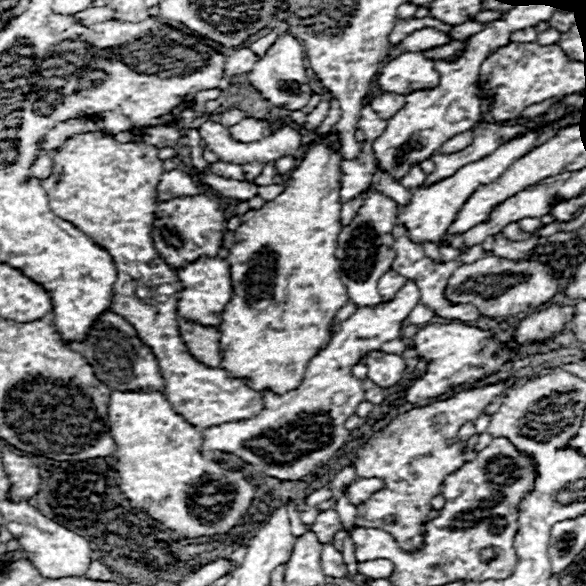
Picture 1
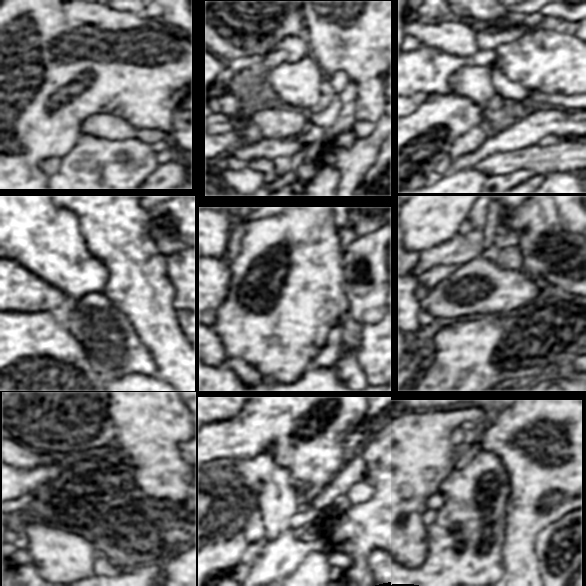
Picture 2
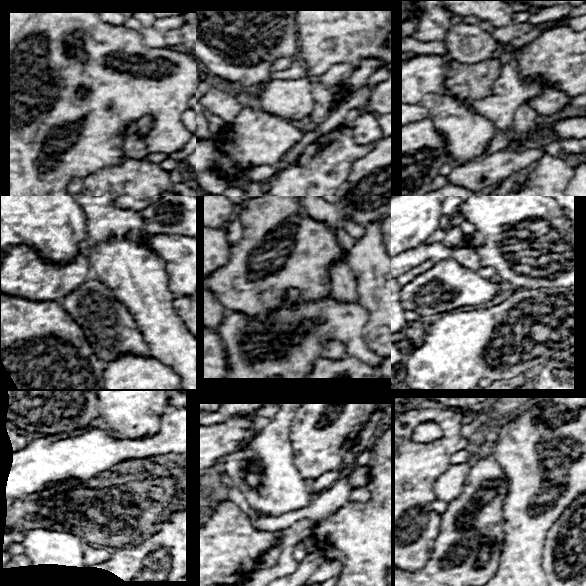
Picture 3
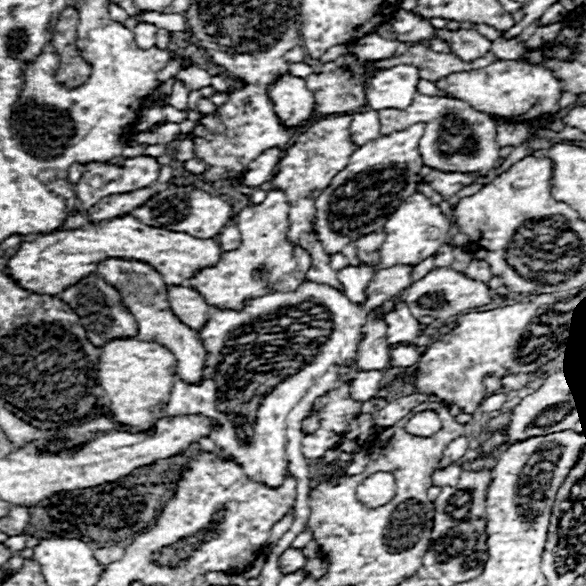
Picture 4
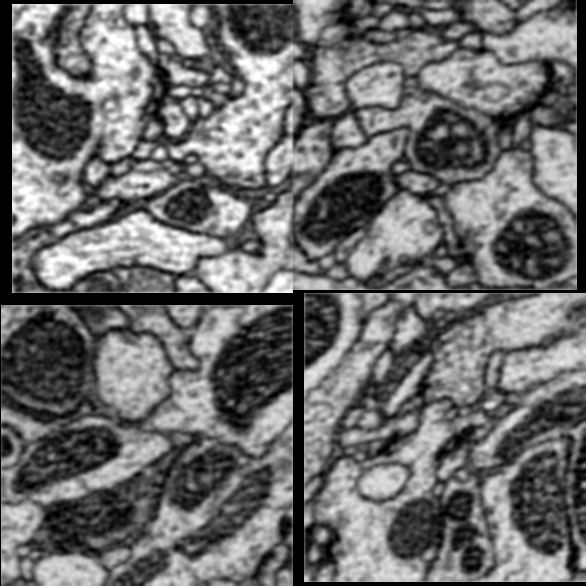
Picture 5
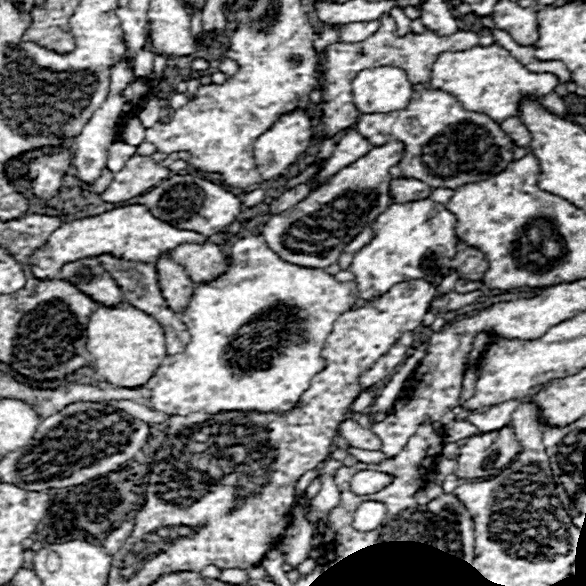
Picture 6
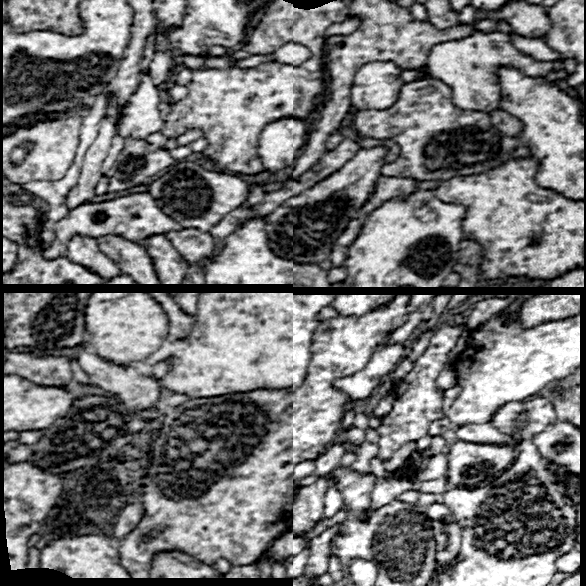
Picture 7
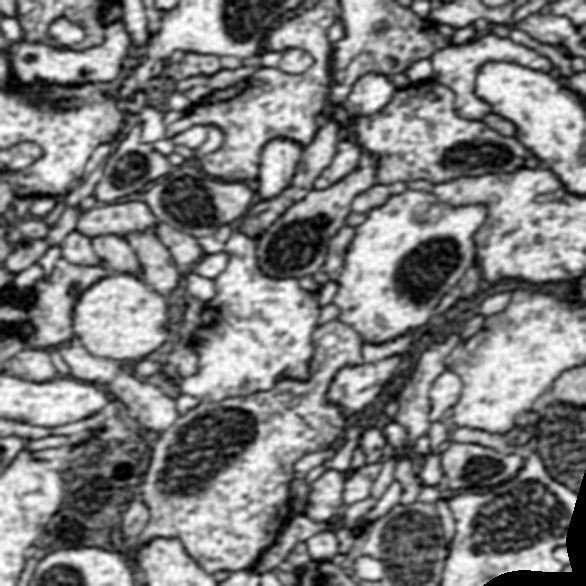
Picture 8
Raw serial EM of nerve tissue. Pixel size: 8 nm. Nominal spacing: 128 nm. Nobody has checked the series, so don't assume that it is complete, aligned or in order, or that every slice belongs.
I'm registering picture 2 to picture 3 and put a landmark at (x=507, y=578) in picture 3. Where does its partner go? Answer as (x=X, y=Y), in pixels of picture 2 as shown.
(x=498, y=580)

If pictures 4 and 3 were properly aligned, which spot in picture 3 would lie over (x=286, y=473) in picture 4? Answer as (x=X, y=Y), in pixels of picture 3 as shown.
(x=290, y=486)

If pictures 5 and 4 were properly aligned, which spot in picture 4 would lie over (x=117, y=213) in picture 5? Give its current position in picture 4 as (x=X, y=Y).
(x=106, y=210)

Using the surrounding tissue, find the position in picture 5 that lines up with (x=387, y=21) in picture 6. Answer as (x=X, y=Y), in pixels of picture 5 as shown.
(x=378, y=17)

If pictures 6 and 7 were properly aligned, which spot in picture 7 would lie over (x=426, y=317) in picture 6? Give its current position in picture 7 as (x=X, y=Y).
(x=420, y=318)

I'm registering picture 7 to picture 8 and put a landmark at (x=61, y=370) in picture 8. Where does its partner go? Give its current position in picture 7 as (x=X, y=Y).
(x=65, y=362)

